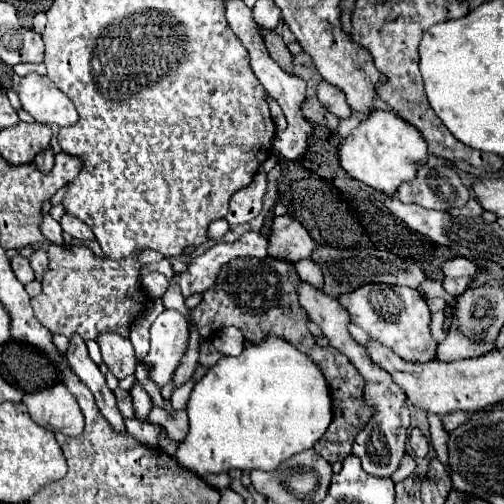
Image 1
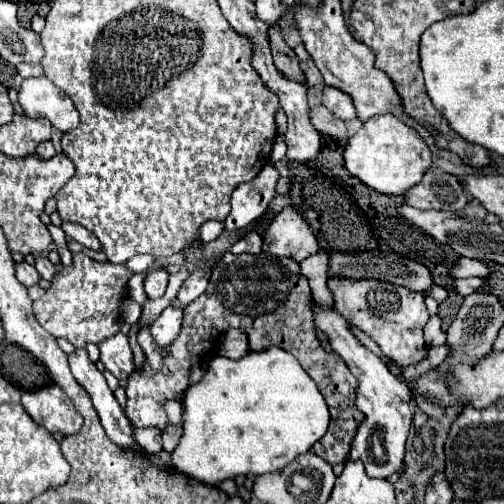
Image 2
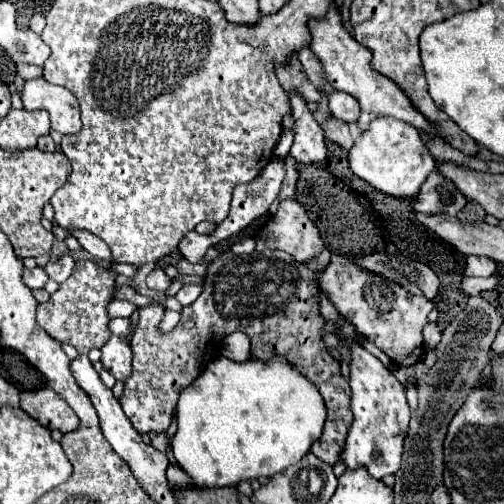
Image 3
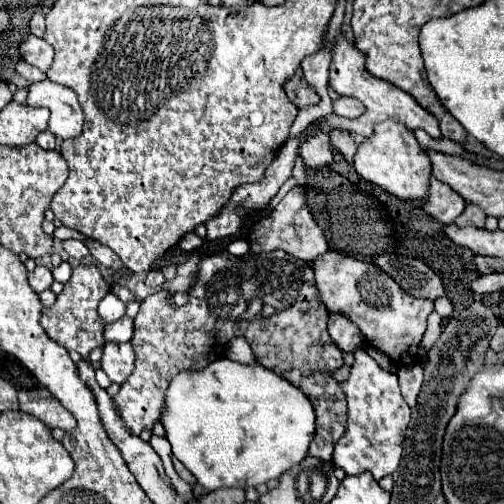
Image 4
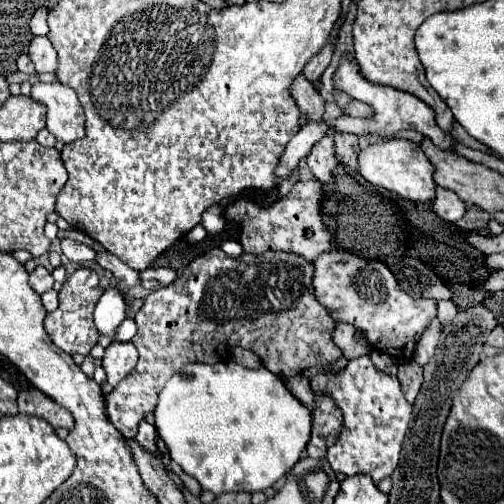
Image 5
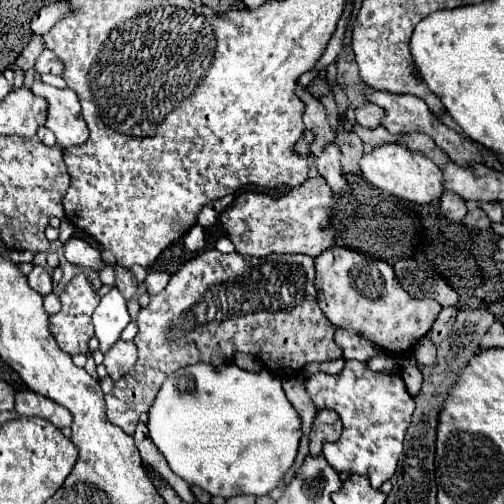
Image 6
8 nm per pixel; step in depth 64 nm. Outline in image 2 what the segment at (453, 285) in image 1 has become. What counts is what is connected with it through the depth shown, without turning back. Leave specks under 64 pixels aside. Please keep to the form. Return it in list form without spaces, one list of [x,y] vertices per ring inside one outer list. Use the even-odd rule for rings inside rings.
[[[466,278],[466,280],[456,280],[454,282],[454,290],[462,296],[468,296],[472,292],[478,292],[488,280],[486,278]]]

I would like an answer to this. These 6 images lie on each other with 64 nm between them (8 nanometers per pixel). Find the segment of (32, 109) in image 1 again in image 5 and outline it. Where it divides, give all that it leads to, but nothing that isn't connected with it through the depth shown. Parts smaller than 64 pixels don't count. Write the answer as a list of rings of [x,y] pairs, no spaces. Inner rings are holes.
[[[36,82],[31,94],[34,100],[48,108],[46,128],[64,144],[72,144],[84,138],[84,110],[72,88],[64,84]]]

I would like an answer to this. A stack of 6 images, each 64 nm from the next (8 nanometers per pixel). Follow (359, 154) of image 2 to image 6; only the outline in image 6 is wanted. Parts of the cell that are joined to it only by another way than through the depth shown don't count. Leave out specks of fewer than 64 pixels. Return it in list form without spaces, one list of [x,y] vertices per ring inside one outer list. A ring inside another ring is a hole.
[[[386,144],[386,146],[374,148],[370,154],[362,156],[360,168],[362,168],[362,174],[366,176],[366,180],[372,182],[372,186],[376,186],[396,198],[418,204],[418,206],[438,202],[444,192],[444,176],[440,172],[440,168],[436,164],[432,164],[432,160],[428,160],[424,154],[410,152],[404,146]]]

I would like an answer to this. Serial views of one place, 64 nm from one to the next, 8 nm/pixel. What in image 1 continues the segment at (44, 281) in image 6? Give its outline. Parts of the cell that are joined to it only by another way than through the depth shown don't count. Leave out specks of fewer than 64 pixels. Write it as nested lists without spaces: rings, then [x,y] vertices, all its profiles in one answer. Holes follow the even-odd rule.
[[[14,256],[10,262],[12,262],[12,270],[14,270],[16,278],[18,278],[24,286],[34,280],[34,270],[32,270],[28,258],[24,258],[24,256]]]

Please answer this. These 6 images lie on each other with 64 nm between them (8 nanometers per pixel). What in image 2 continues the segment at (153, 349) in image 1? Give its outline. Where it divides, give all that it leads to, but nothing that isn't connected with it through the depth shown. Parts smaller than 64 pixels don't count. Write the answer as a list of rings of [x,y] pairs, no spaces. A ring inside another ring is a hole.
[[[168,306],[150,326],[152,338],[156,340],[156,344],[160,344],[162,348],[172,344],[174,338],[180,332],[180,324],[183,321],[183,310],[173,306]]]

